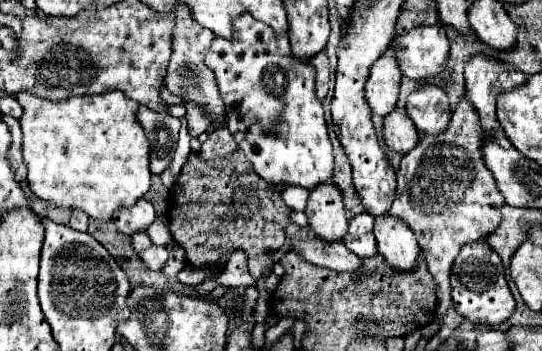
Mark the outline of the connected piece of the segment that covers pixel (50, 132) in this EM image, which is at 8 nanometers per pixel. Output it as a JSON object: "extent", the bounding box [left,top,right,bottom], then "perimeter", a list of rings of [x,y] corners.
{"extent":[17,90,151,220],"perimeter":[[[121,90],[99,96],[71,96],[61,102],[49,102],[21,92],[17,100],[23,106],[19,122],[23,130],[23,160],[29,168],[27,182],[39,198],[49,200],[63,210],[79,208],[91,218],[109,220],[115,208],[135,204],[149,190],[151,146],[143,126],[137,120],[139,104],[131,102],[131,98],[127,98]]]}

